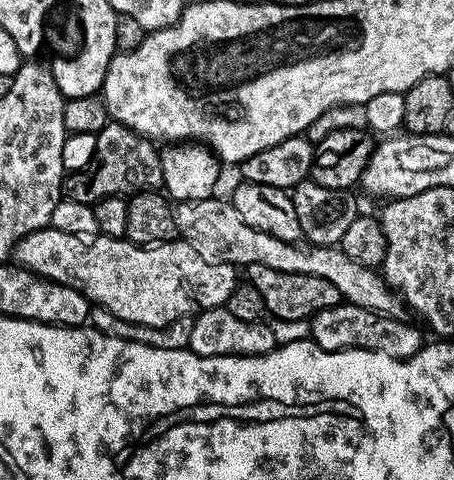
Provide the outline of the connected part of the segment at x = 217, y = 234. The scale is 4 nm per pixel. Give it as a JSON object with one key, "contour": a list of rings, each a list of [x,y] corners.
{"contour":[[[217,199],[182,200],[173,210],[178,237],[195,246],[195,250],[199,250],[203,258],[234,266],[262,264],[280,272],[327,278],[327,282],[331,282],[331,286],[335,286],[335,290],[339,290],[339,294],[350,304],[363,306],[372,312],[384,312],[387,316],[402,315],[403,301],[385,283],[385,277],[380,271],[364,268],[359,262],[347,258],[340,246],[306,246],[301,242],[292,244],[283,242],[283,238],[263,234],[263,230],[247,226],[247,222],[239,218],[239,210],[235,210],[228,199]]]}

